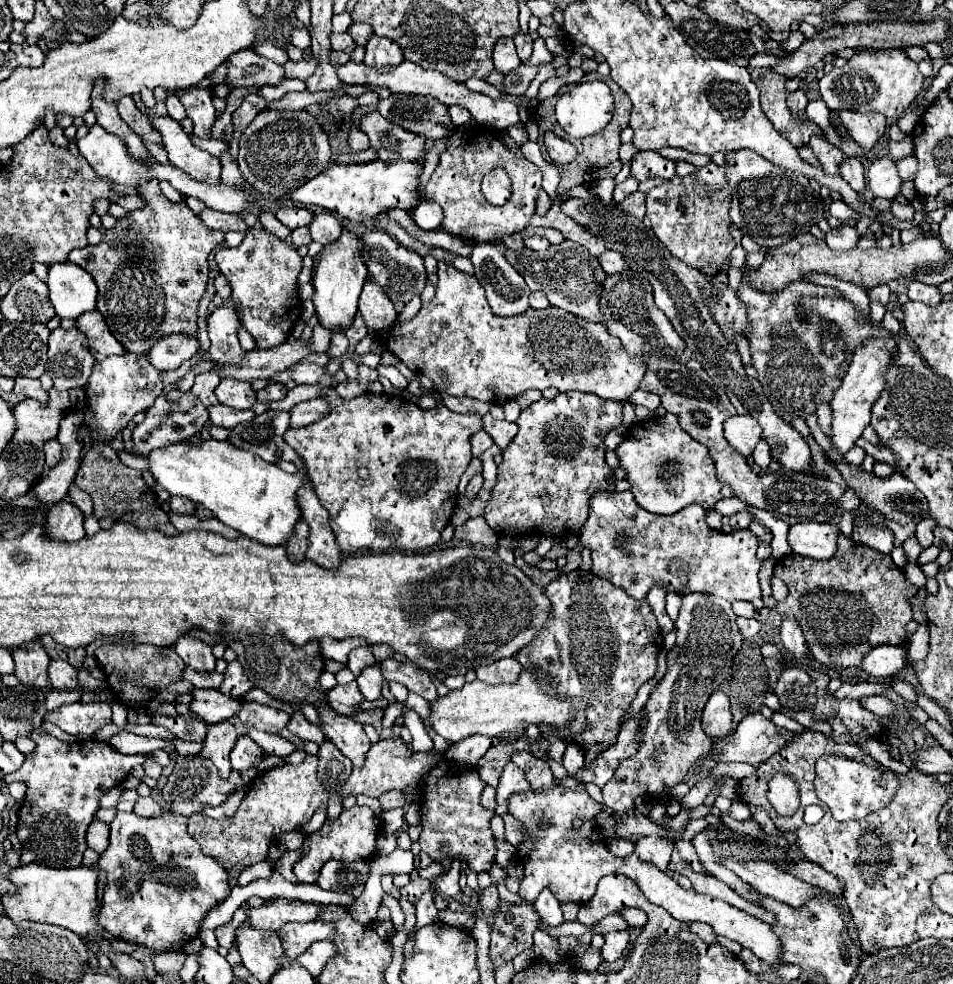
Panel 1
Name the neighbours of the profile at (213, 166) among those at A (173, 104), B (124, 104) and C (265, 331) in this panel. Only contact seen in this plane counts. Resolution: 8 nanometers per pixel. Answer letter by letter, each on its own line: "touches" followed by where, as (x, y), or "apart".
A: touches (173, 118)
B: touches (148, 119)
C: apart

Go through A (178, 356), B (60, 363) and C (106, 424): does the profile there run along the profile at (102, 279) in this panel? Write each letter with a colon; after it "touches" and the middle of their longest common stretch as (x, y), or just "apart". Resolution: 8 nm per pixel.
A: touches (167, 335)
B: apart
C: touches (136, 353)

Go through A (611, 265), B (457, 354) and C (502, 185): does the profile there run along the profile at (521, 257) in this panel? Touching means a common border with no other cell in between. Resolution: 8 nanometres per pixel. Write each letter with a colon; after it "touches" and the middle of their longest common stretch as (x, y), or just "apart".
A: touches (601, 265)
B: touches (576, 315)
C: apart

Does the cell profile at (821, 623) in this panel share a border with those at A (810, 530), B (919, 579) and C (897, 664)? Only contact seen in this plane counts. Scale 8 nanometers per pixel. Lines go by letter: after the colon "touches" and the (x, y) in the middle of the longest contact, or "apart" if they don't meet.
A: touches (817, 559)
B: touches (908, 580)
C: touches (878, 646)

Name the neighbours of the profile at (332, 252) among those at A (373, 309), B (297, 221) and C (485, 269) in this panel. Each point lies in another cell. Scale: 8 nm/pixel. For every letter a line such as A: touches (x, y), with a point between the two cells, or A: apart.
A: touches (360, 294)
B: apart
C: apart

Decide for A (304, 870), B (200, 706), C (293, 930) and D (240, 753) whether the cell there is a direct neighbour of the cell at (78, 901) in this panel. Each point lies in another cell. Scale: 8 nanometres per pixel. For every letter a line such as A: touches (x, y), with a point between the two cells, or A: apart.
A: apart
B: apart
C: apart
D: apart

